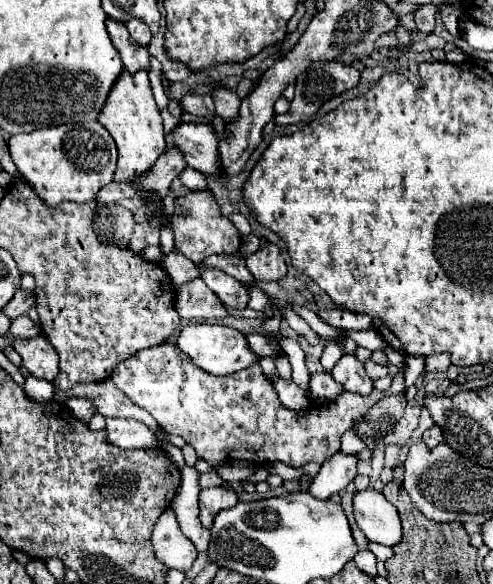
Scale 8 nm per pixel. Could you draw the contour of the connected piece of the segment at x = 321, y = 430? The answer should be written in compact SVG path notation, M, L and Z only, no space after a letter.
M159 344L140 350L113 370L111 380L137 406L145 408L165 432L181 436L195 448L197 456L211 466L239 460L259 468L267 466L269 460L279 460L287 466L301 468L307 462L323 464L329 460L329 456L337 454L341 436L353 426L353 420L361 420L361 416L365 416L381 398L405 390L405 354L389 346L385 348L385 354L387 360L399 368L389 390L373 390L369 396L343 392L331 406L317 404L315 408L301 412L281 406L271 380L265 380L259 364L227 376L213 376L193 366L175 344Z

